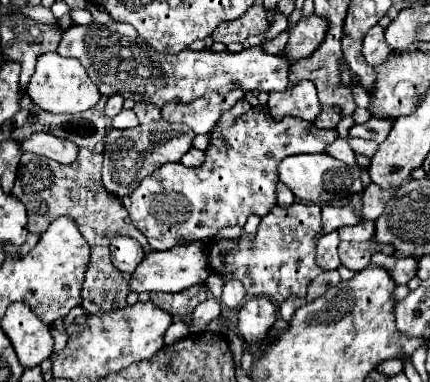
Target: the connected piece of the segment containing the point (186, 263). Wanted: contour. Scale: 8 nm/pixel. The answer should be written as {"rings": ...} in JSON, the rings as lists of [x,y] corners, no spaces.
{"rings":[[[191,241],[177,245],[167,251],[149,251],[139,267],[131,275],[131,289],[141,291],[163,291],[163,293],[179,293],[191,285],[203,285],[211,275],[211,267],[207,265],[207,247],[203,241]]]}

